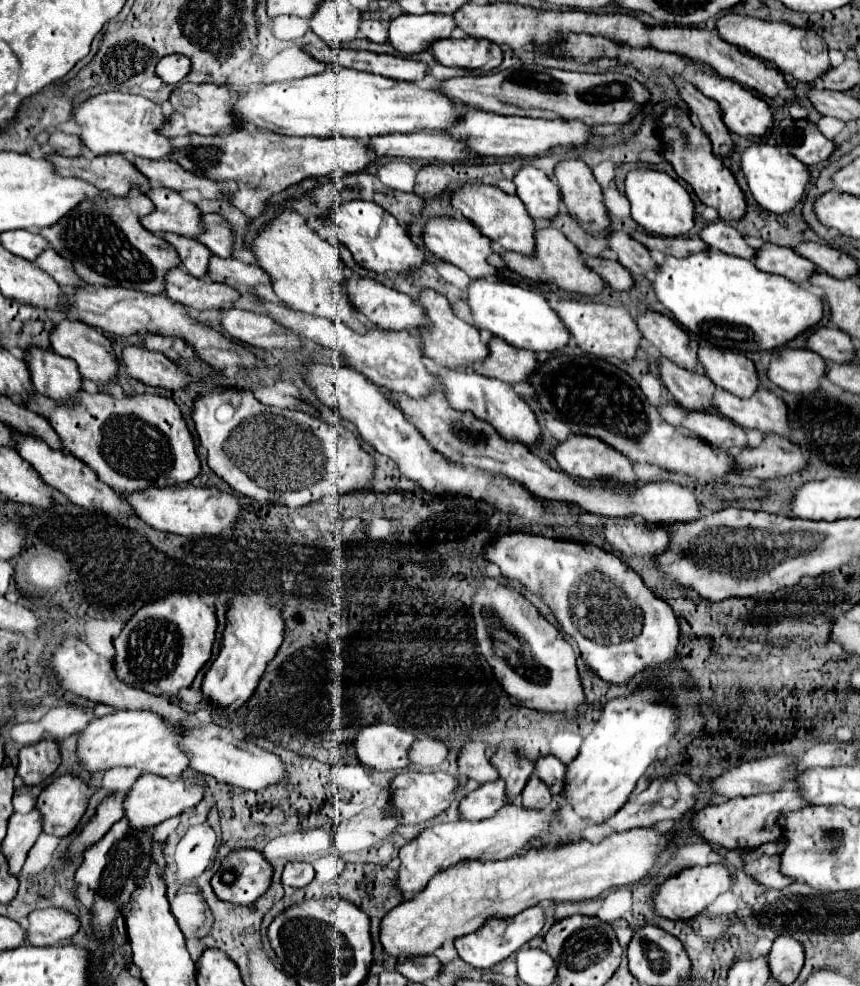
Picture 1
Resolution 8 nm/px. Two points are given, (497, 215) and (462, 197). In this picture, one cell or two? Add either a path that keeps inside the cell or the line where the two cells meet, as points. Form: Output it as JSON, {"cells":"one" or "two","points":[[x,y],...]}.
{"cells":"one","points":[[478,200]]}

